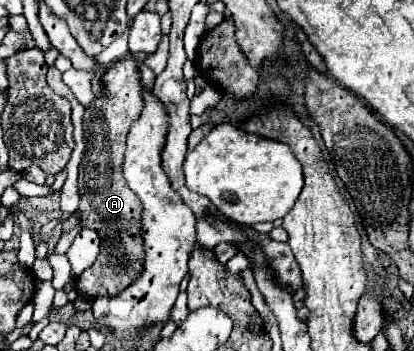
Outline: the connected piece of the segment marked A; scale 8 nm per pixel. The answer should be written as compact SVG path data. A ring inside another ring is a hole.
M118 60L104 74L104 98L94 100L84 114L84 140L86 150L80 162L78 188L80 188L80 208L78 214L72 214L62 222L64 232L74 226L92 228L100 234L104 246L92 264L74 280L74 290L94 300L98 296L116 296L120 290L128 288L130 282L140 278L144 270L144 240L140 234L142 206L136 194L128 188L122 176L124 162L124 142L130 130L130 124L140 118L144 100L140 74L134 60Z

